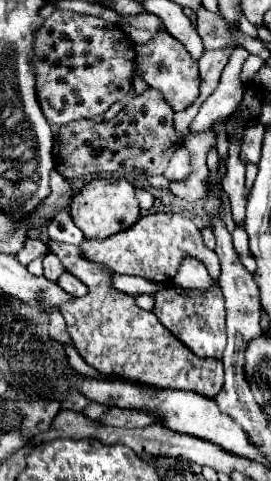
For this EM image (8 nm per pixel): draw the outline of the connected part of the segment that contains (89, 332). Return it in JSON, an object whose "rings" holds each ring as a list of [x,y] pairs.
{"rings":[[[49,244],[51,252],[61,260],[61,264],[65,266],[67,272],[71,272],[73,276],[77,276],[87,288],[89,294],[83,298],[77,298],[75,304],[63,304],[59,310],[65,316],[65,322],[69,326],[69,334],[73,344],[77,346],[79,354],[83,356],[83,360],[97,368],[103,374],[113,374],[113,376],[125,376],[125,378],[133,378],[139,382],[147,382],[151,386],[159,386],[159,388],[173,388],[173,390],[189,390],[189,392],[197,392],[203,394],[207,398],[215,398],[219,388],[223,386],[223,364],[221,360],[213,360],[213,358],[199,358],[195,356],[191,350],[187,350],[187,346],[183,346],[159,320],[153,312],[141,310],[135,304],[135,298],[115,289],[111,285],[111,280],[115,276],[115,272],[107,270],[105,264],[101,262],[93,262],[89,258],[81,258],[81,250],[77,246],[71,244]]]}

